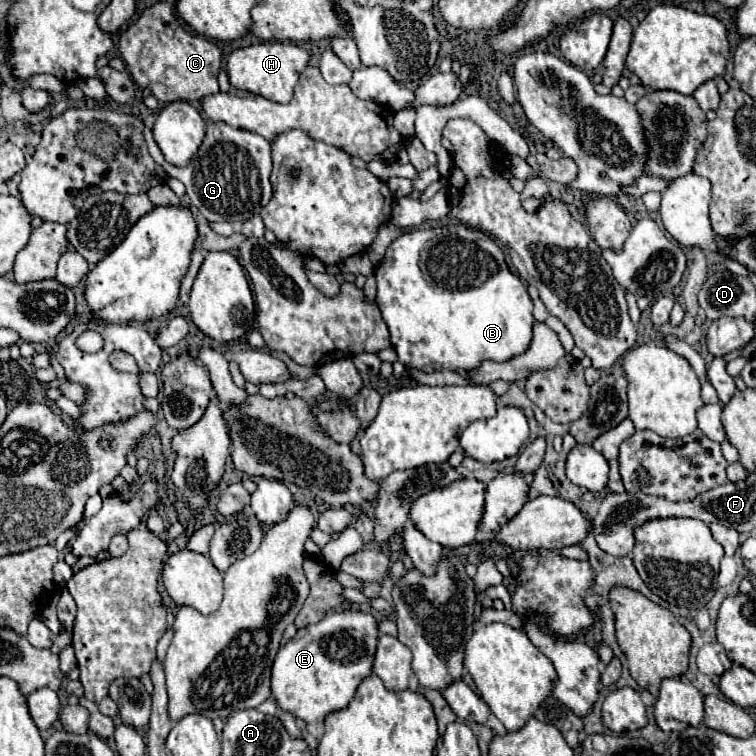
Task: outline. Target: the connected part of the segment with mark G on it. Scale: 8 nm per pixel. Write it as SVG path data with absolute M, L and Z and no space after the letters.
M224 122L212 124L206 128L206 138L198 148L198 156L194 156L188 166L178 168L162 158L160 148L152 138L152 128L144 124L142 132L148 142L150 156L166 170L168 176L178 178L186 186L192 206L196 206L208 222L244 222L260 214L260 210L268 204L272 196L272 186L268 180L272 170L270 142L260 134L230 128Z

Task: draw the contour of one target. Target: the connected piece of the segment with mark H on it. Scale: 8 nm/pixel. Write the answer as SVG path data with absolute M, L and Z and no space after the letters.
M262 42L248 48L234 50L228 58L228 78L230 84L238 90L248 90L252 94L260 94L272 102L286 104L294 96L294 86L298 76L308 66L310 54L302 46L294 42Z

